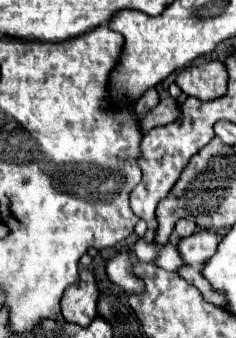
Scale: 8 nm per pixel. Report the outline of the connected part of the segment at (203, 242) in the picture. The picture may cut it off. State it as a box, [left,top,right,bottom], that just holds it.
[178,230,220,268]

